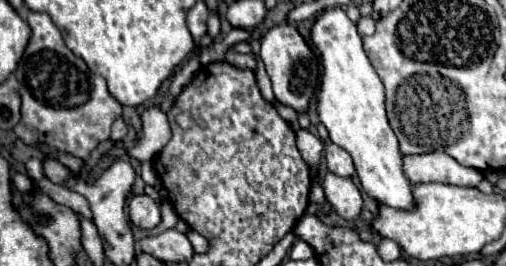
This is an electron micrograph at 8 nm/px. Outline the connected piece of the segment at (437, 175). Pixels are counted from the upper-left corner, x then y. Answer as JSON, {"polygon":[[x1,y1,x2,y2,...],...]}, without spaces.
{"polygon":[[442,151,426,155,404,155,402,163,404,175,410,179,412,185,438,181,458,187,476,187,484,179,480,171,460,165,456,159]]}

